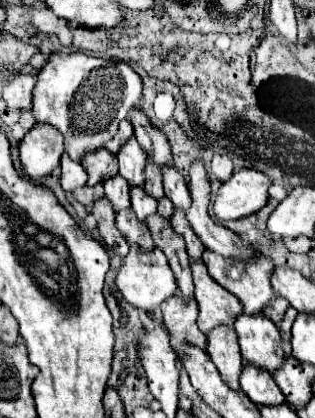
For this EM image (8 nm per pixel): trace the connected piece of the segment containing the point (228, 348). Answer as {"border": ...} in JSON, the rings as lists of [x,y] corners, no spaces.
{"border":[[[212,328],[210,332],[206,332],[206,340],[208,340],[208,356],[214,362],[214,366],[218,368],[222,380],[238,390],[238,378],[242,372],[242,356],[238,352],[238,338],[234,328]]]}

